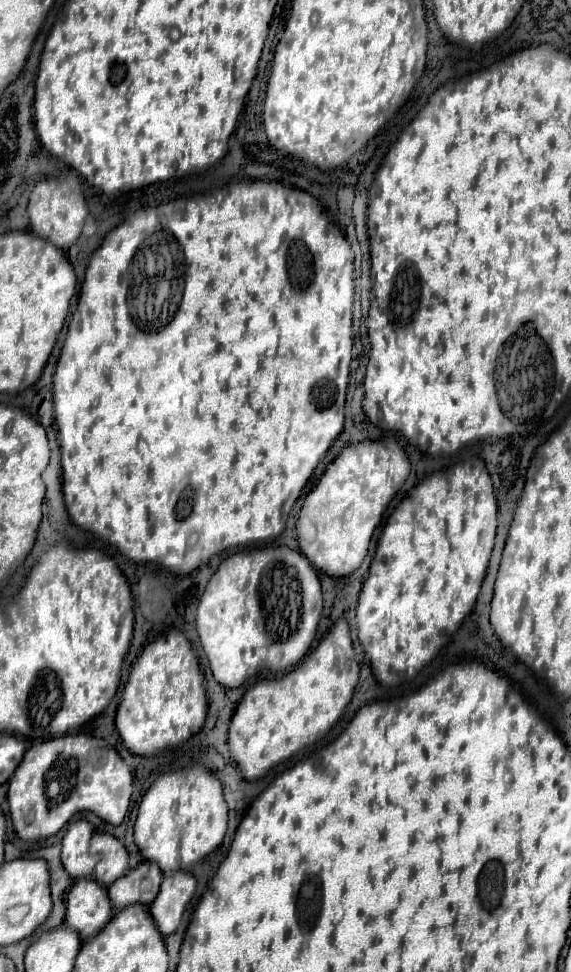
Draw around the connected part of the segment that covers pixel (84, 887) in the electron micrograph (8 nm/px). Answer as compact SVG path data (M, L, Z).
M81 878L73 884L67 898L65 924L73 928L81 940L89 940L101 932L111 920L111 914L113 910L105 886L89 878Z

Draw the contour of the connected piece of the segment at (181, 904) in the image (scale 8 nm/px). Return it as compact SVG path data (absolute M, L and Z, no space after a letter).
M179 870L177 874L165 874L165 882L153 904L149 906L151 918L155 920L159 932L169 936L177 930L181 922L181 914L189 900L195 894L195 878L189 872Z

